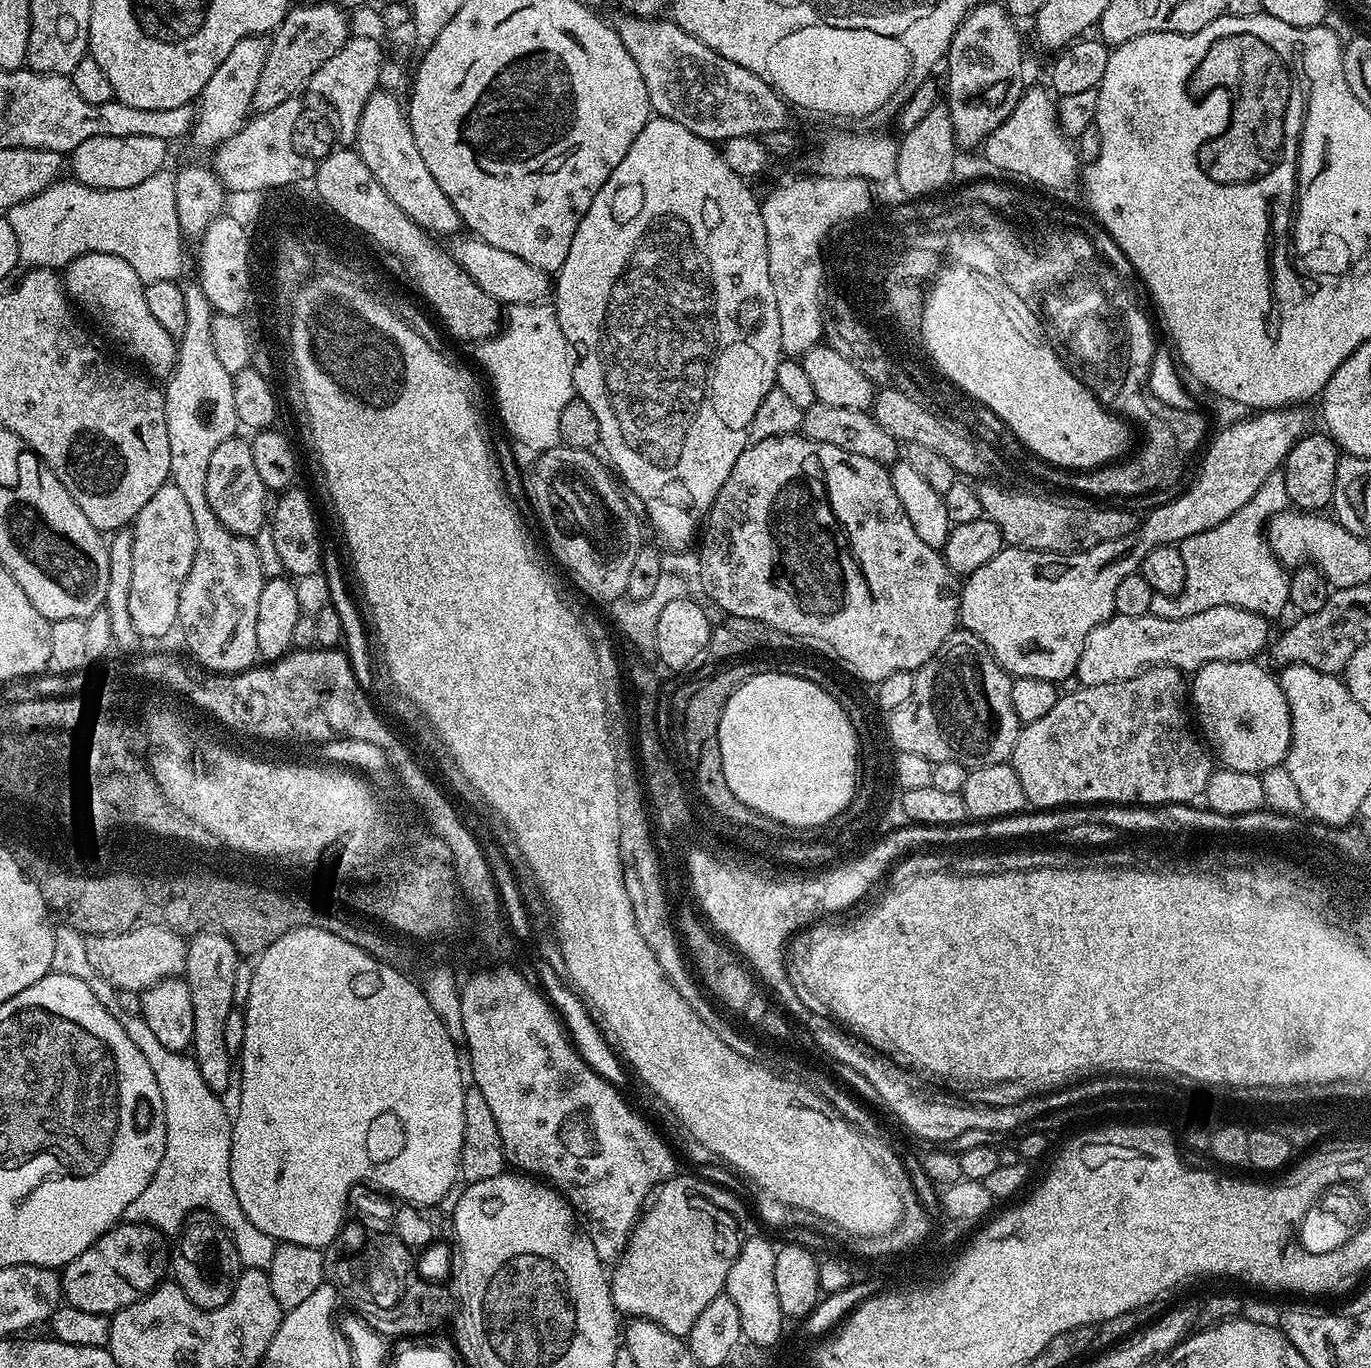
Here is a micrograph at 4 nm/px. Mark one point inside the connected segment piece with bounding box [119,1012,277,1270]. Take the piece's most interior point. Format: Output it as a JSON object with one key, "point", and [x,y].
{"point":[194,1174]}

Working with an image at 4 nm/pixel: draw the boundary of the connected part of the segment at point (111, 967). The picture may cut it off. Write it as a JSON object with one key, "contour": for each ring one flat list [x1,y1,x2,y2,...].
{"contour":[[142,926,122,934,106,934,105,936,85,936,86,958,90,958,90,966,110,982,110,986,119,991,136,991,141,994,158,982,179,977,187,966,187,950,189,941,183,935,166,927]]}

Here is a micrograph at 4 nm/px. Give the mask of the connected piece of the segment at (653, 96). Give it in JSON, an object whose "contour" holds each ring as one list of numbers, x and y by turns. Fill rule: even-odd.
{"contour":[[622,16,614,27,622,46,630,50,630,58,642,70,642,82,646,82,646,94,655,115,678,122,690,134,713,142,739,136,759,138,766,131,782,131,791,125,792,116,784,97,758,73,722,58,701,40,686,34,671,18]]}

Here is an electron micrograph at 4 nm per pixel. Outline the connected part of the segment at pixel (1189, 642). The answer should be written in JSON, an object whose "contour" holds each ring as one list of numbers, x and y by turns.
{"contour":[[1214,606,1177,620,1151,614,1140,617,1114,614,1090,630,1074,676,1089,688,1134,678,1148,668,1163,666,1195,674,1206,663,1251,661,1259,657,1268,640,1268,624,1265,617,1238,606]]}

